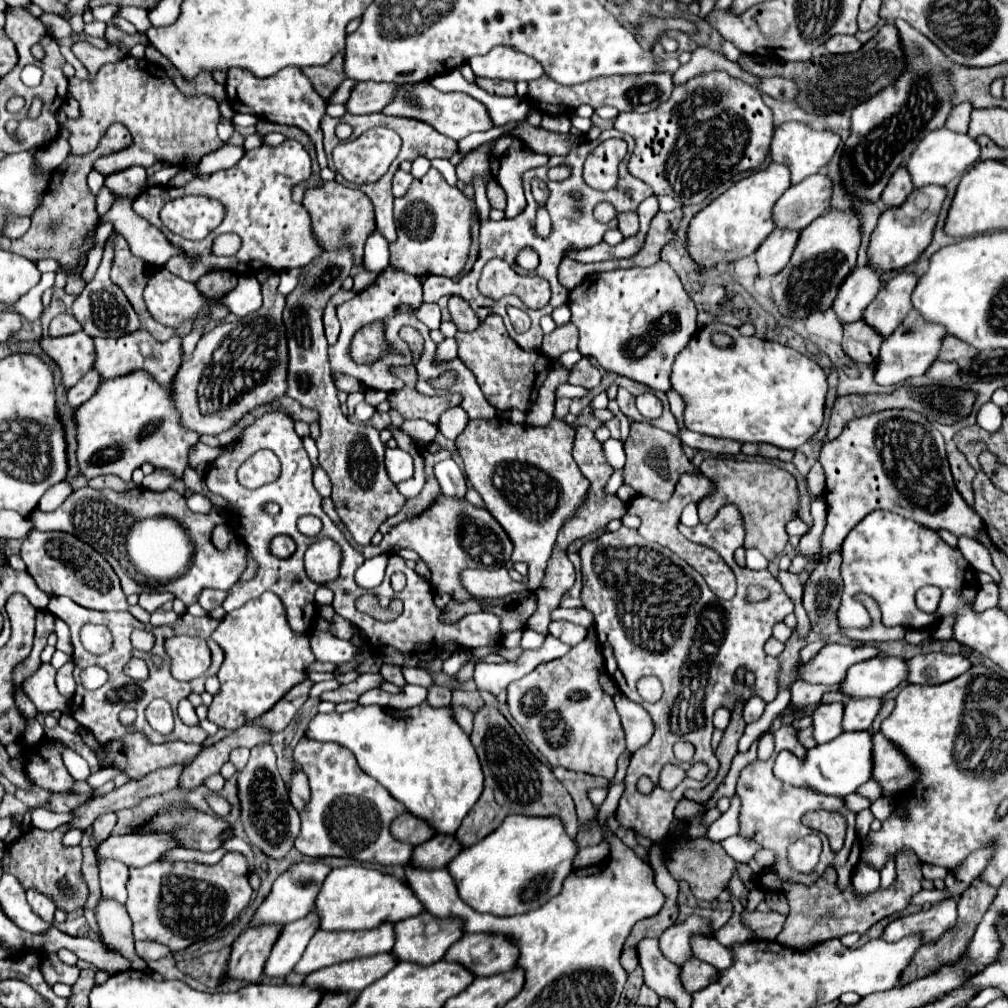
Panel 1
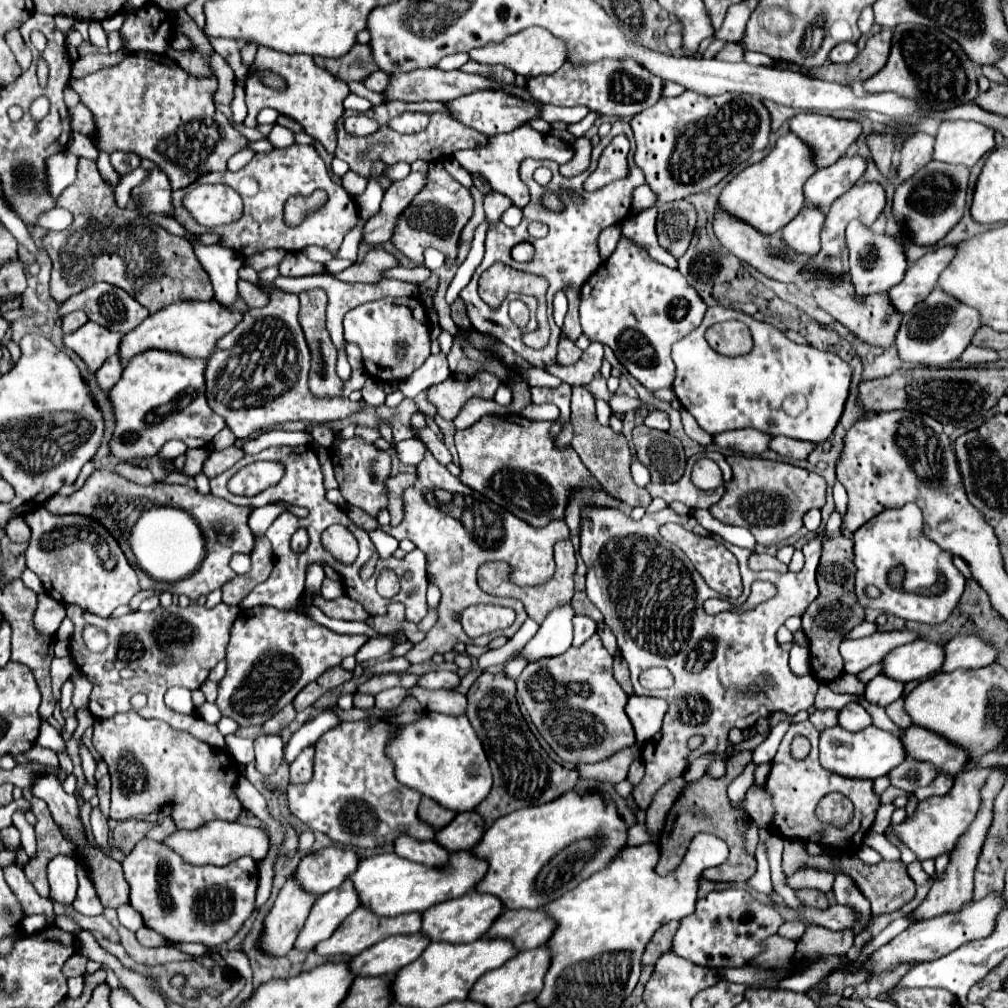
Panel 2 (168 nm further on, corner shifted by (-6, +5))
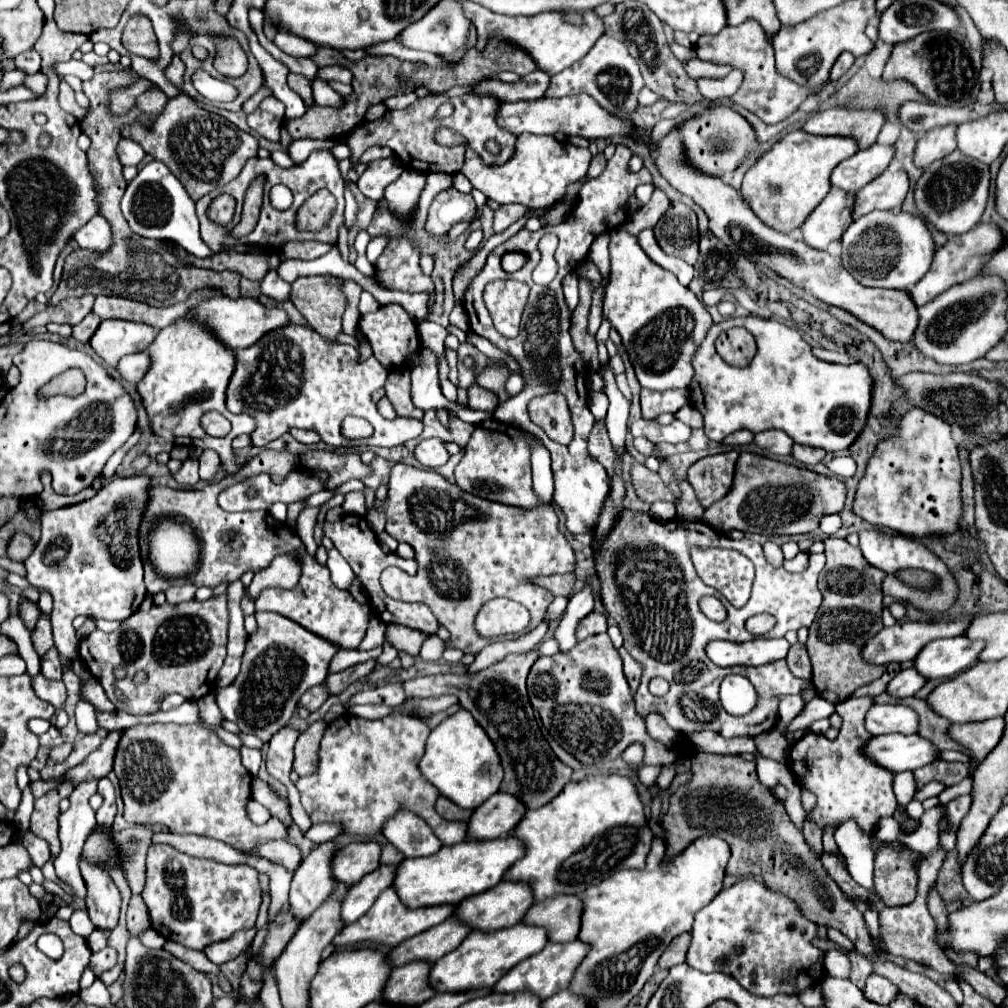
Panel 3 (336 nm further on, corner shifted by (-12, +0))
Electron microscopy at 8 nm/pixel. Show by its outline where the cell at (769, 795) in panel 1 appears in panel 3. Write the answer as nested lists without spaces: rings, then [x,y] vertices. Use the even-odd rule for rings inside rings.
[[[851,696],[836,704],[835,710],[843,721],[837,740],[831,742],[823,734],[807,734],[791,748],[791,770],[795,772],[799,784],[803,788],[809,788],[817,796],[817,806],[809,814],[809,818],[821,828],[855,818],[857,824],[865,828],[865,832],[873,832],[875,824],[885,816],[893,816],[897,808],[897,800],[893,794],[893,772],[877,766],[865,754],[865,744],[873,738],[865,730],[865,714],[873,704],[875,702],[871,696]]]

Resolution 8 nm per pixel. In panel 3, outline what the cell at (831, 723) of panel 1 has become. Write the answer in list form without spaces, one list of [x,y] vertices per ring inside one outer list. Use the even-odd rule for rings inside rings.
[[[875,704],[865,718],[865,728],[873,736],[881,734],[915,734],[919,728],[919,716],[915,710],[903,704]]]

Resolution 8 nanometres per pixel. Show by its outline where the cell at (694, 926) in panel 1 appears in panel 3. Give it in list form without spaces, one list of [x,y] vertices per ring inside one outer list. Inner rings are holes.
[[[743,878],[737,884],[723,888],[709,906],[695,914],[691,936],[693,940],[687,950],[687,964],[691,968],[699,972],[731,974],[749,994],[755,996],[799,994],[809,986],[817,986],[825,976],[825,952],[813,946],[813,938],[817,938],[815,922],[807,920],[789,896],[783,892],[773,892],[755,878]]]

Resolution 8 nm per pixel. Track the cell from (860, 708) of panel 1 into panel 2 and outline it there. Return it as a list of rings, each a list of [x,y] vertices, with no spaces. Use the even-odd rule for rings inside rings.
[[[877,675],[873,677],[867,685],[865,685],[865,699],[871,705],[879,705],[879,707],[887,707],[889,703],[893,703],[895,699],[899,699],[903,693],[903,683],[887,679],[885,675]]]

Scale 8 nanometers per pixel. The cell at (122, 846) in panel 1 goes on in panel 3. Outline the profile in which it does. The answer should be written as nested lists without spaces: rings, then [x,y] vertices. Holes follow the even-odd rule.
[[[275,840],[275,842],[269,842],[269,844],[261,844],[261,848],[255,848],[251,850],[251,854],[261,854],[281,866],[285,866],[289,872],[295,872],[301,864],[301,850],[289,842],[281,842],[281,840]]]

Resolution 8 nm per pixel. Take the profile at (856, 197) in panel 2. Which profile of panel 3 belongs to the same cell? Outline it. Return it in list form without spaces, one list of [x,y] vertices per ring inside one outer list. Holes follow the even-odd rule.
[[[885,170],[857,192],[853,218],[869,214],[873,210],[895,210],[903,204],[909,192],[909,176],[905,170]]]

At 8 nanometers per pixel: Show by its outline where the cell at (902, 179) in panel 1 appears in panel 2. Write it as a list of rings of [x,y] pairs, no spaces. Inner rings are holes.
[[[915,133],[913,137],[907,139],[901,151],[901,161],[897,167],[897,177],[899,181],[911,179],[923,165],[931,161],[931,151],[933,151],[933,137],[927,133]]]

